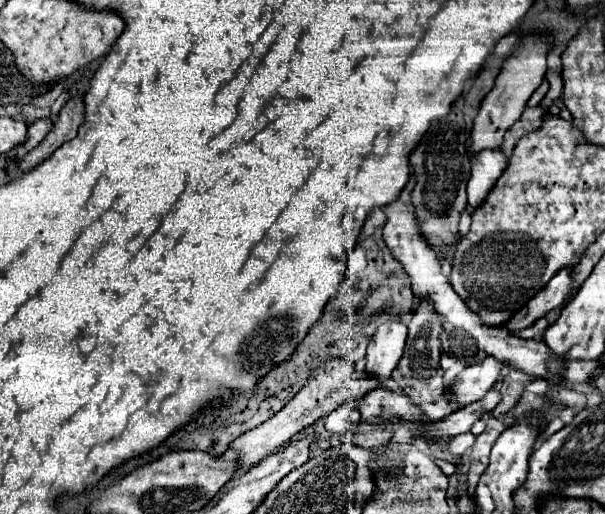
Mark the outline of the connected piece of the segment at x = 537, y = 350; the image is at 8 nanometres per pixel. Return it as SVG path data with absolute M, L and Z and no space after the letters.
M414 176L404 186L402 194L394 202L390 202L388 206L382 208L388 216L388 220L384 224L384 240L386 240L388 248L392 250L392 256L398 262L402 262L402 266L406 268L406 274L412 280L414 296L428 296L434 302L436 310L442 314L442 322L444 322L444 332L440 334L442 348L450 356L462 358L468 364L472 364L476 360L482 360L486 356L494 356L496 360L506 362L506 364L510 364L518 370L524 370L530 376L538 376L538 378L542 378L548 370L562 368L564 364L554 358L554 354L546 348L546 344L542 340L538 340L538 342L536 340L524 340L524 338L518 338L514 334L508 334L502 328L490 328L488 324L482 324L482 316L478 316L474 310L470 310L460 300L460 296L452 290L452 286L448 284L444 274L440 274L438 258L434 256L430 246L420 236L420 230L418 230L416 220L414 220L412 202L410 202L412 186L414 186Z

